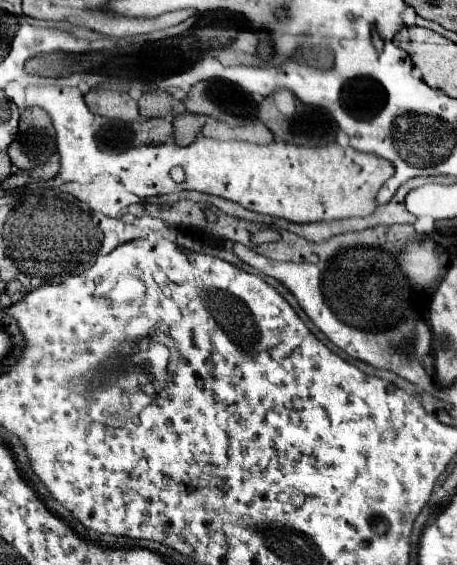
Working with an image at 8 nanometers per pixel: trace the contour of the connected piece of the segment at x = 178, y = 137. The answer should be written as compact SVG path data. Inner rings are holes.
M193 112L179 114L179 116L173 120L175 142L177 142L179 146L191 144L191 142L199 136L205 120L207 120L207 116L203 116L203 114L193 114ZM187 120L189 120L189 122L187 122Z

